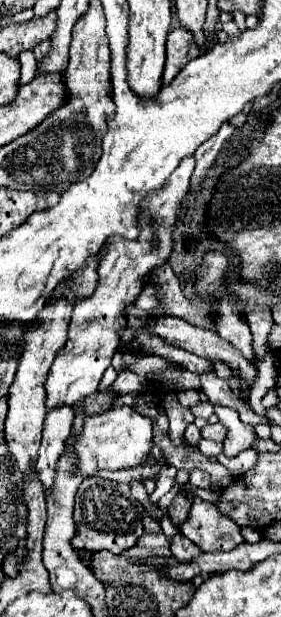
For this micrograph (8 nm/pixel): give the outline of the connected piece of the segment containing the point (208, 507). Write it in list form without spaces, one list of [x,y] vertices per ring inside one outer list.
[[[198,497],[190,499],[192,509],[188,523],[180,525],[180,533],[184,537],[188,537],[202,551],[232,551],[244,543],[240,527],[226,515],[218,513],[210,501],[202,501]]]

